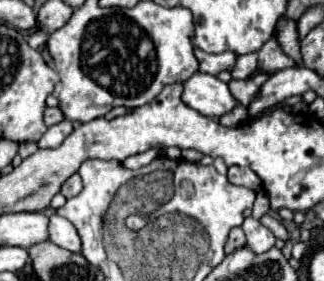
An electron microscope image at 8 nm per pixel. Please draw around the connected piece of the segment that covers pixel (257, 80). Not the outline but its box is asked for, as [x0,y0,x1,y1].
[229,72,271,106]

